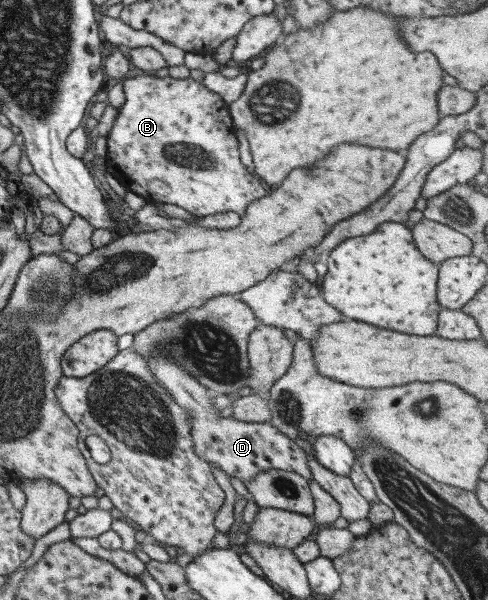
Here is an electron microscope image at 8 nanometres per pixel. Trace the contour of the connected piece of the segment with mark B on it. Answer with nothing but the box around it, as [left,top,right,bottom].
[105,75,266,218]

